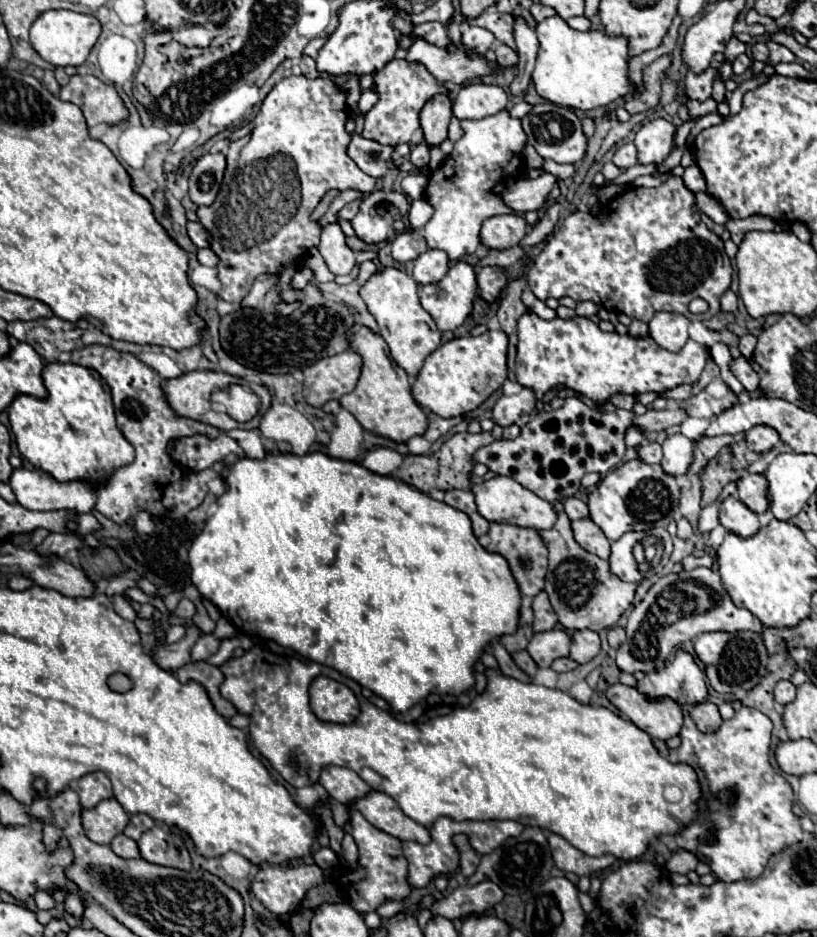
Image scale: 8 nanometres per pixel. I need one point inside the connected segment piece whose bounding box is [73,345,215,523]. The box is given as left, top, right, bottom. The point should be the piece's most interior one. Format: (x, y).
(153, 483)

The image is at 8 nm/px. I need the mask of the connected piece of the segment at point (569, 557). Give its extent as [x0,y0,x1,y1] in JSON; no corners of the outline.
[541,503,635,631]

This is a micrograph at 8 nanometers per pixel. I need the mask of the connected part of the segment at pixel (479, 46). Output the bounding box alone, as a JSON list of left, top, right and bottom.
[463,25,495,55]

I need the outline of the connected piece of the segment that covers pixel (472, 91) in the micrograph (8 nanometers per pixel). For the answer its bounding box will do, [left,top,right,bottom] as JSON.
[453,83,507,119]

